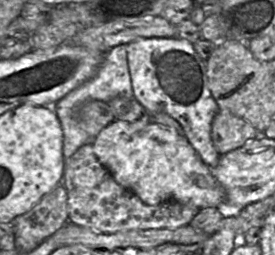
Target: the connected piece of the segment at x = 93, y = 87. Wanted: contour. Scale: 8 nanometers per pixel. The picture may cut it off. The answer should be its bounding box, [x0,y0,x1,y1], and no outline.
[53,38,220,169]

